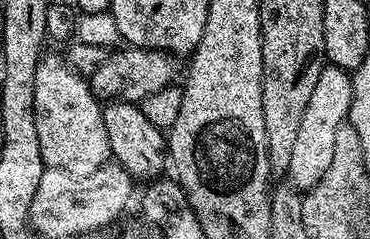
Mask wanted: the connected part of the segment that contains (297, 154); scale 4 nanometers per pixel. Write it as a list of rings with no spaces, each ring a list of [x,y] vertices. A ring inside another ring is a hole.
[[[333,65],[323,66],[320,81],[316,81],[316,89],[312,89],[312,97],[308,97],[308,109],[304,109],[304,121],[300,121],[300,133],[296,133],[296,145],[292,148],[288,179],[299,192],[309,191],[320,181],[320,177],[324,177],[324,173],[328,173],[328,165],[332,165],[336,129],[347,122],[353,92],[351,72]]]

